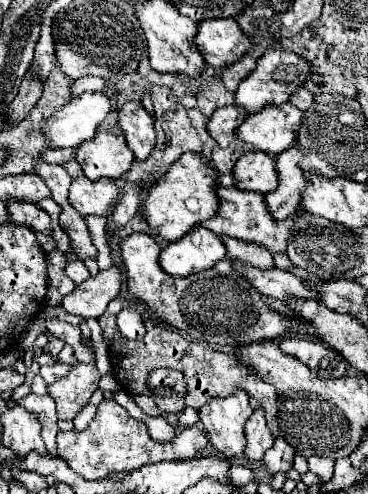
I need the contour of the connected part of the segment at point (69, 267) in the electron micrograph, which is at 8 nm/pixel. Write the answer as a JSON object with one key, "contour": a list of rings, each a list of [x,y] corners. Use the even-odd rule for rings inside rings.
{"contour":[[[76,260],[76,262],[70,262],[70,264],[66,264],[66,276],[78,286],[78,284],[82,284],[88,276],[90,276],[90,272],[88,272],[88,268],[84,266],[84,262],[82,260]]]}

